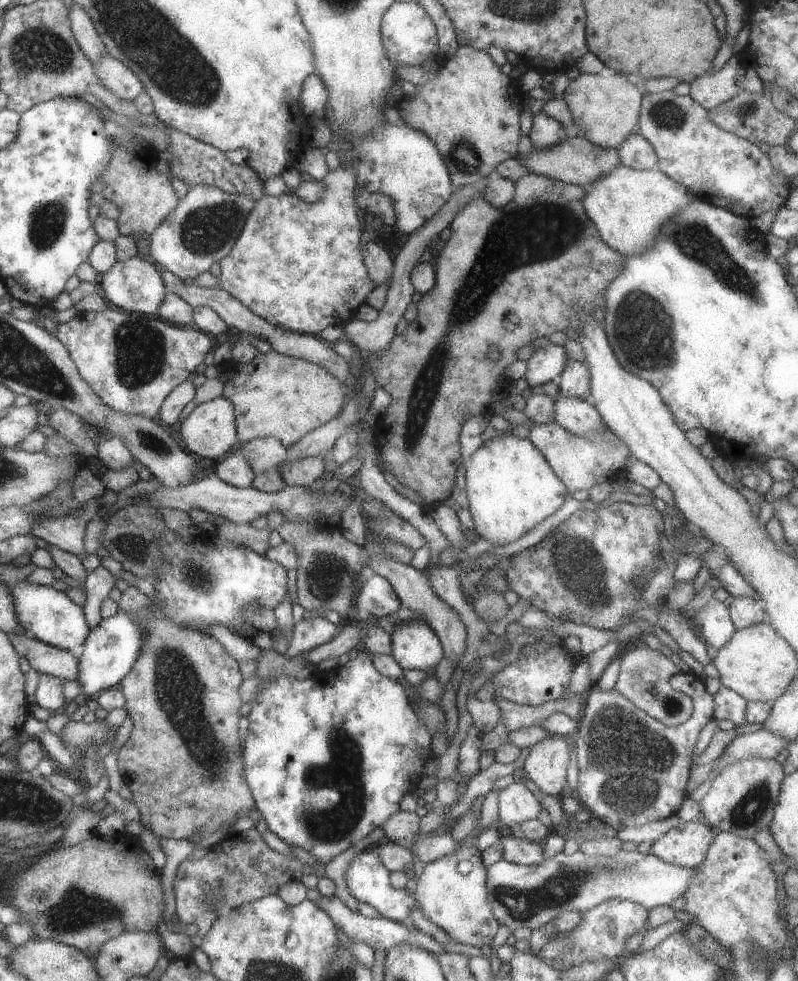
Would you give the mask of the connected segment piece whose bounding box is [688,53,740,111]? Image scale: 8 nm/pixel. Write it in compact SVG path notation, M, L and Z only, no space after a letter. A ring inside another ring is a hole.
M733 53L717 72L693 77L689 82L689 98L706 111L728 101L739 91L734 83L739 60L740 56Z

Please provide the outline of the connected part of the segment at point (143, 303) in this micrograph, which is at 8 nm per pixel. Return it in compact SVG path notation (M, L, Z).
M137 254L125 260L116 260L102 274L100 284L107 302L115 304L121 310L138 315L155 314L167 293L156 266Z

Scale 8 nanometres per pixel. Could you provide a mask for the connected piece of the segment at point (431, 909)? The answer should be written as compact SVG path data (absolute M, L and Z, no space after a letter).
M466 836L448 855L425 863L416 880L414 899L422 915L441 928L451 940L480 948L492 940L498 924L487 900L484 883L486 867L480 861L475 839Z

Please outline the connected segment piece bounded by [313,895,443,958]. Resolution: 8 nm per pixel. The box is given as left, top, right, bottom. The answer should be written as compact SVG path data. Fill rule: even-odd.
M334 895L329 898L321 897L313 903L317 905L317 908L320 908L325 914L329 915L331 922L345 933L349 942L363 942L363 944L370 946L372 949L384 950L385 952L396 944L409 943L433 953L436 958L443 952L437 943L432 940L433 938L426 933L417 929L407 928L401 923L393 922L392 920L384 919L383 917L378 919L364 917L358 911L352 912Z

